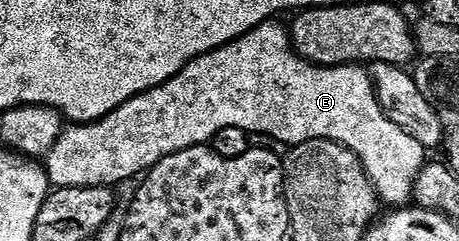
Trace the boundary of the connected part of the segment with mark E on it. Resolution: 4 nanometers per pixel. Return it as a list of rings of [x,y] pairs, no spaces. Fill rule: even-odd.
[[[262,22],[245,36],[193,59],[177,76],[121,104],[121,108],[109,112],[100,122],[68,125],[45,159],[50,185],[115,188],[121,181],[146,175],[165,156],[210,143],[210,138],[217,137],[222,130],[244,130],[247,134],[264,134],[275,142],[284,142],[287,148],[309,140],[329,140],[348,146],[361,160],[373,188],[379,193],[380,203],[388,202],[391,208],[406,207],[415,193],[417,176],[428,161],[428,151],[385,116],[371,75],[362,65],[312,66],[291,47],[288,27],[277,23]]]

